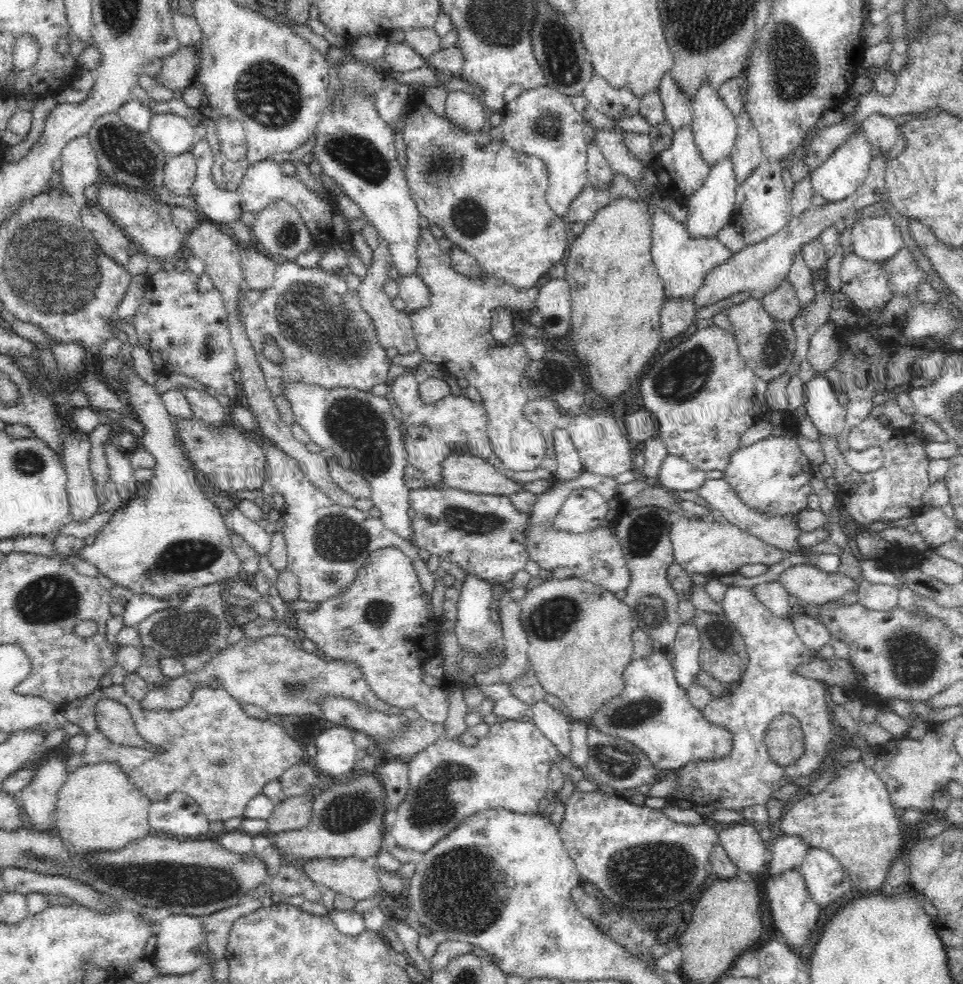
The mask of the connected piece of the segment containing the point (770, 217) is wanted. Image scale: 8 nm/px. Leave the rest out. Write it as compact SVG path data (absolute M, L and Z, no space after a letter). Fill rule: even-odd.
M765 160L758 164L758 168L748 176L744 183L740 183L738 191L744 195L746 201L742 207L736 210L731 217L730 224L734 230L742 236L746 245L759 244L766 241L778 232L781 232L789 223L790 219L794 217L791 214L791 207L789 204L789 193L786 192L786 184L782 179L783 170L778 164L772 164Z

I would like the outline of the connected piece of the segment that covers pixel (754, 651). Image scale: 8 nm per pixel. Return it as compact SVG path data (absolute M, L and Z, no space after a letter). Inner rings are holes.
M731 586L728 588L722 588L717 593L717 597L720 600L721 607L723 608L723 615L738 629L738 632L744 637L745 644L747 645L747 652L749 655L749 662L748 667L745 669L745 672L743 673L743 676L741 677L741 682L738 683L738 686L732 687L732 691L725 697L720 698L717 700L712 700L711 703L706 706L706 709L703 711L704 717L706 718L706 721L712 725L716 725L716 727L720 728L727 728L729 733L732 735L732 750L722 758L719 759L706 759L706 760L697 760L692 761L688 763L686 766L679 768L678 770L674 770L674 773L677 773L679 776L679 783L678 788L674 793L666 797L667 804L670 804L672 806L677 806L678 808L690 808L690 810L695 810L700 814L703 818L710 818L711 813L716 809L722 809L722 810L742 810L743 808L748 808L754 806L755 804L766 804L766 801L771 798L771 795L774 794L774 792L778 791L782 786L786 786L786 784L789 783L789 779L792 778L798 778L800 776L805 777L812 772L815 772L820 768L820 765L828 756L830 756L830 752L834 750L834 746L836 746L836 742L834 740L838 740L838 738L844 738L845 735L845 729L843 728L844 734L842 732L840 733L840 730L838 727L840 725L836 724L833 720L832 710L831 710L831 704L828 700L829 693L828 688L830 686L826 685L825 683L822 683L821 681L814 680L810 677L802 677L802 675L795 676L796 668L800 668L800 666L808 664L814 660L814 653L812 653L806 645L804 645L804 642L800 640L800 637L798 637L798 634L794 631L795 627L792 625L792 621L789 617L779 618L777 616L774 616L766 606L764 606L758 598L756 598L756 595L753 593L753 590L751 588L744 588L744 587L735 587ZM784 714L790 714L794 716L798 720L798 723L800 723L800 727L802 729L803 735L804 735L804 752L802 753L802 756L796 760L795 763L789 764L788 766L780 766L774 761L772 761L772 757L770 757L770 753L768 753L768 747L764 745L764 734L766 734L766 728L769 727L769 725L779 716Z

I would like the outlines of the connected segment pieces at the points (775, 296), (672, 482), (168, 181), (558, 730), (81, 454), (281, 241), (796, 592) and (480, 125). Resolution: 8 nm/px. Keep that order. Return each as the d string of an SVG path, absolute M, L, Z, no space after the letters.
M787 279L776 290L768 292L761 302L766 313L778 322L791 322L801 310L797 292Z
M668 454L662 461L659 475L654 482L664 488L680 492L699 489L706 479L706 471L696 468L679 456Z
M192 152L168 156L163 179L163 186L168 189L167 194L191 196L191 189L197 176L196 170L196 157Z
M545 700L530 706L532 721L544 736L548 737L557 748L560 758L569 756L572 750L572 739L570 738L569 721L562 717L562 712L552 707Z
M70 424L65 431L62 435L62 453L68 477L66 493L70 515L72 521L82 522L92 518L100 506L90 468L91 438L89 431L79 430Z
M285 201L272 202L258 213L251 232L256 236L260 250L269 255L284 256L288 261L314 245L299 211Z
M802 564L788 567L779 574L778 581L786 587L790 595L797 596L799 602L803 605L816 606L832 602L832 600L839 600L846 592L858 589L858 583L849 576L840 573L828 573L814 565Z
M448 91L445 117L459 128L475 134L483 133L489 128L488 115L489 112L477 95L463 91Z

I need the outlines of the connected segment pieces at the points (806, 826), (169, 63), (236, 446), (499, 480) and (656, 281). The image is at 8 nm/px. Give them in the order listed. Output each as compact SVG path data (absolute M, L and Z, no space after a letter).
M858 759L840 766L823 793L803 793L793 803L779 819L782 832L802 837L808 848L823 848L832 853L844 867L855 895L878 891L892 863L903 855L902 818L892 806L884 781Z
M197 44L181 46L174 54L162 60L161 71L154 77L164 87L173 91L182 91L195 85L202 60L202 48Z
M196 417L172 419L175 425L175 436L188 460L198 474L204 474L216 489L232 495L235 492L242 492L242 490L260 490L262 488L262 484L266 480L268 458L261 443L242 434L242 431L237 430L231 421L212 428Z
M454 452L446 456L441 465L441 486L446 488L498 496L510 496L523 490L510 475L469 452Z
M618 198L618 200L611 200L608 206L604 206L599 212L596 212L595 218L586 224L584 232L580 236L572 237L567 256L564 258L565 279L568 281L571 297L570 330L572 329L572 333L570 337L575 352L578 352L578 354L575 353L575 360L577 362L581 360L586 361L585 363L589 367L589 372L585 374L587 384L591 384L589 388L593 388L600 396L604 396L606 399L620 396L620 394L632 388L632 384L636 384L637 380L644 374L646 364L650 364L650 360L652 360L652 356L654 356L654 352L656 352L662 339L662 335L660 334L660 318L666 297L664 294L664 283L662 283L662 278L658 275L654 259L651 257L651 240L651 225L640 204L628 198Z

